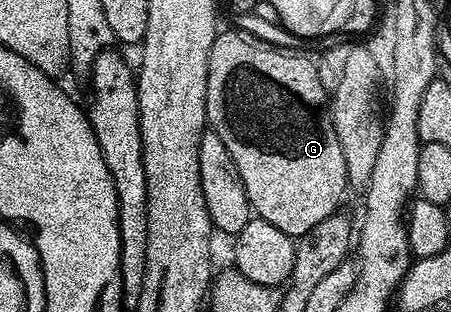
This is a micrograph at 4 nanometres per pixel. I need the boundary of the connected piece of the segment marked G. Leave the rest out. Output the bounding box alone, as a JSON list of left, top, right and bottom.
[205,30,350,237]

